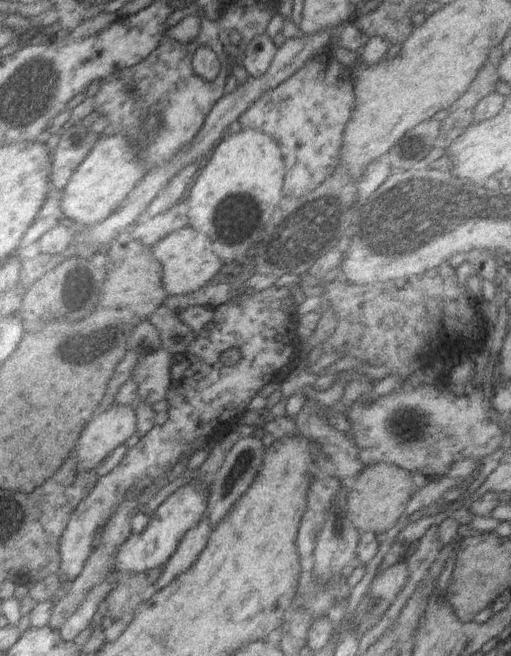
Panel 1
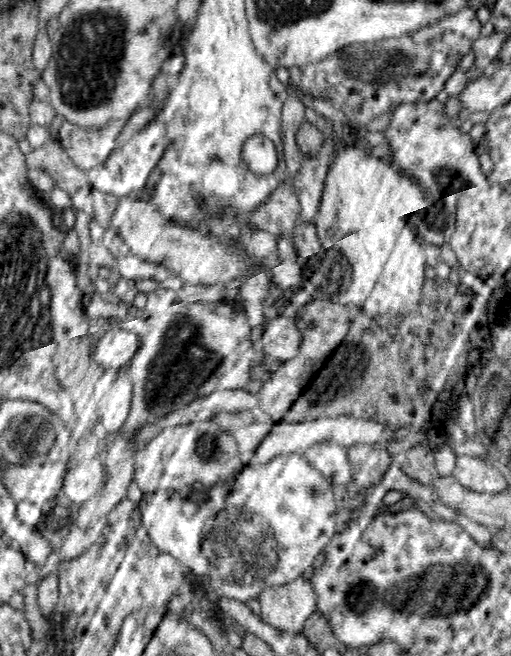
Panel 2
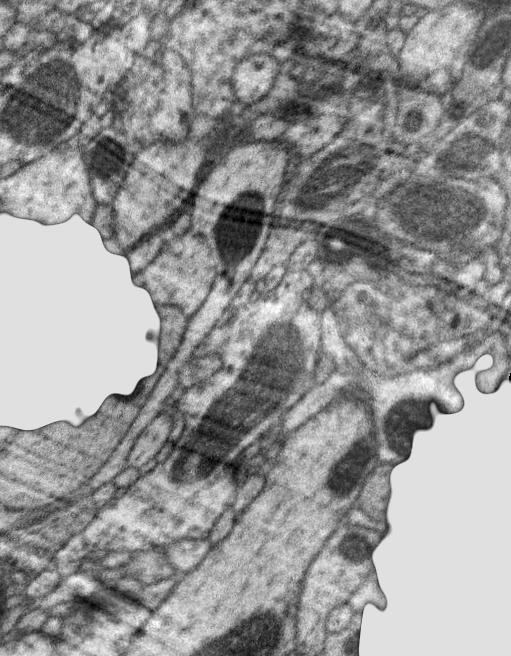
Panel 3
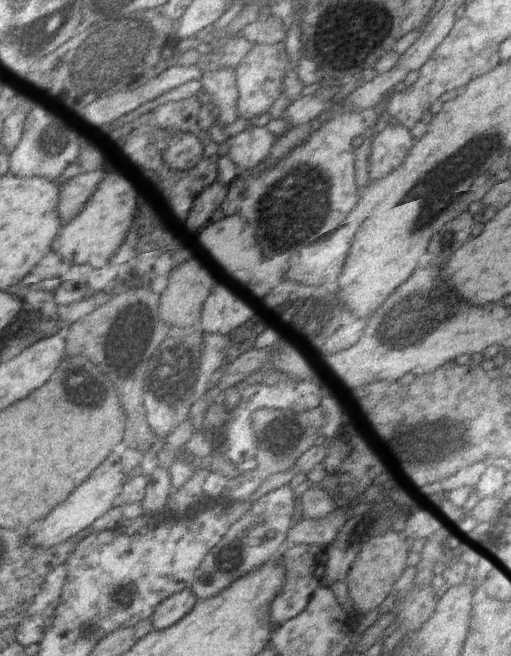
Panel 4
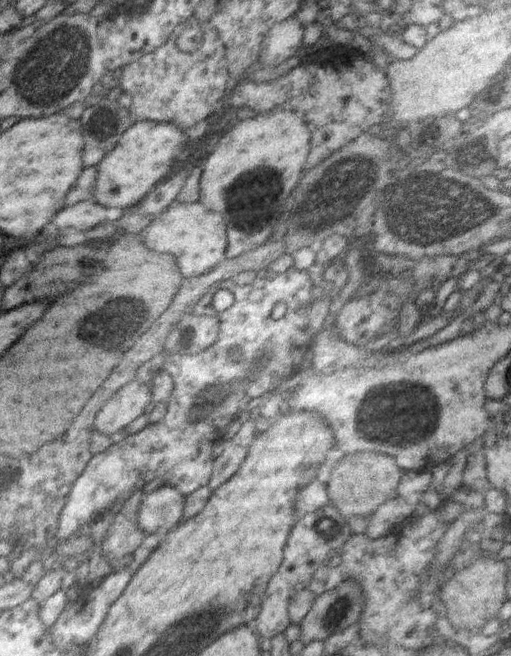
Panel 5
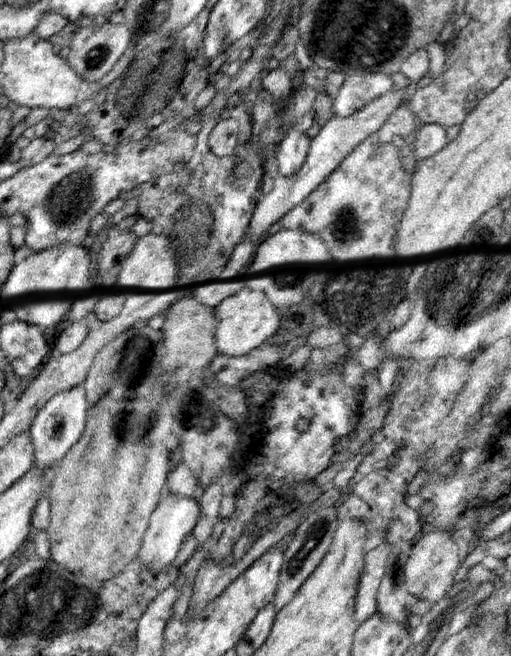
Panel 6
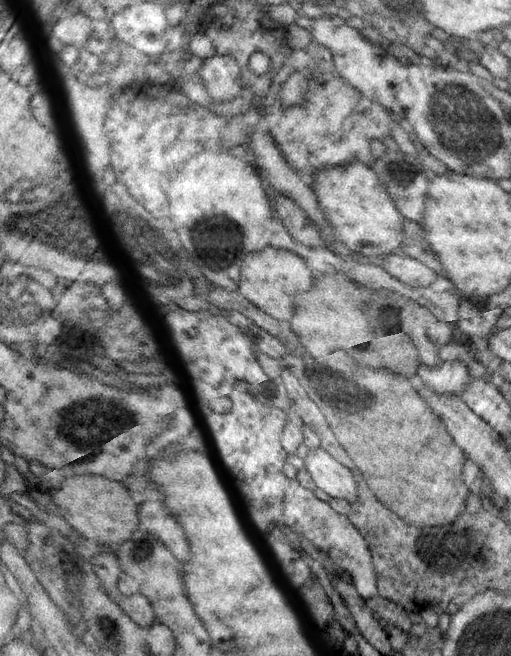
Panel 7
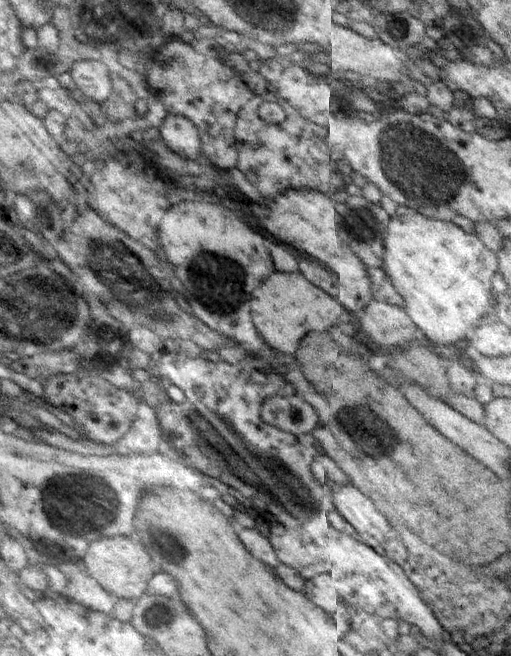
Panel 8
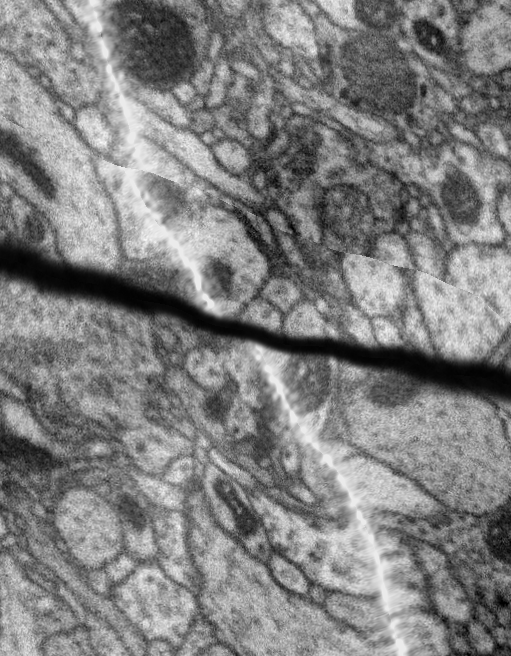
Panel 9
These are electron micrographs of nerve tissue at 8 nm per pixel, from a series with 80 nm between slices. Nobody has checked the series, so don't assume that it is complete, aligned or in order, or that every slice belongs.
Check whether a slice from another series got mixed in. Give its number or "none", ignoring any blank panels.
2

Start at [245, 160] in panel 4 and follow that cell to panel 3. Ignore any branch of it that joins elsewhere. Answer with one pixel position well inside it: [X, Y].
[254, 76]

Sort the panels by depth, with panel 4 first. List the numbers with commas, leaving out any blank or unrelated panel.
4, 9, 6, 1, 7, 5, 8, 3

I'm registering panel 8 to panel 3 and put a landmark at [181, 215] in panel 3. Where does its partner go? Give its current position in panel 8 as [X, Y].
[277, 250]

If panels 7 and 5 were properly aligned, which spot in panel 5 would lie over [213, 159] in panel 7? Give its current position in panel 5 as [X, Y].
[265, 118]

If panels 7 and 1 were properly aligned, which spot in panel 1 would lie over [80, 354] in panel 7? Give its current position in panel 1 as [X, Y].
[429, 352]

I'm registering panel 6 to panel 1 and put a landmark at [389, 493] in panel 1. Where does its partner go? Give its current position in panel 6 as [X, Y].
[442, 556]

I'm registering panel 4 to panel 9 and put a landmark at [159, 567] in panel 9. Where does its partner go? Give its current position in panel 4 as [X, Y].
[318, 599]

